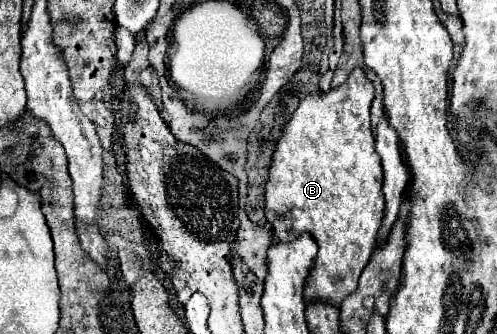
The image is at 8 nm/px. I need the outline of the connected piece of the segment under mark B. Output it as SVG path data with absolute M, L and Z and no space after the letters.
M356 68L350 78L330 90L330 92L318 92L318 94L310 94L306 96L300 106L296 108L294 116L290 118L288 126L284 128L284 134L282 138L278 140L276 144L276 150L274 150L274 156L272 156L272 164L270 164L270 180L266 184L266 218L268 222L272 224L272 230L274 234L278 236L280 242L290 242L290 240L296 240L302 232L310 234L316 244L318 244L318 256L316 256L316 264L308 276L308 282L306 282L306 288L304 288L304 300L306 302L314 302L314 300L320 300L320 302L330 302L334 306L340 306L340 302L352 294L356 288L358 288L358 278L364 270L364 266L368 264L372 252L376 250L376 244L378 244L378 230L380 230L380 224L382 224L382 218L384 218L384 196L382 196L382 164L380 164L380 156L376 154L376 148L374 148L374 136L372 136L372 128L370 128L370 104L374 100L374 86L372 82L368 82L366 74Z

